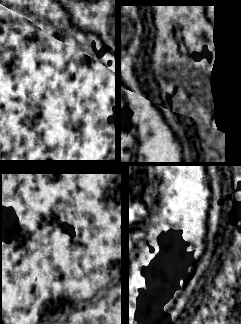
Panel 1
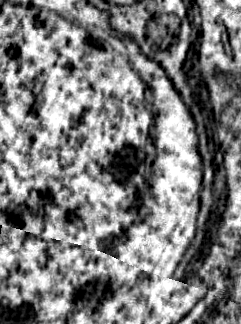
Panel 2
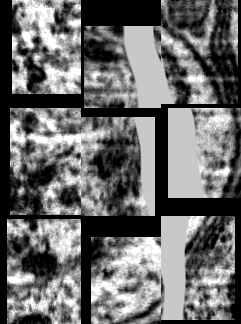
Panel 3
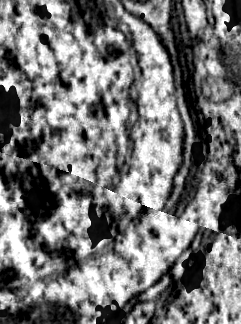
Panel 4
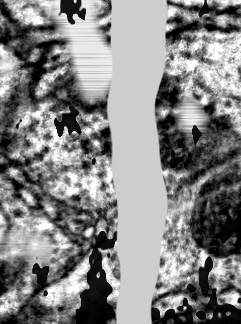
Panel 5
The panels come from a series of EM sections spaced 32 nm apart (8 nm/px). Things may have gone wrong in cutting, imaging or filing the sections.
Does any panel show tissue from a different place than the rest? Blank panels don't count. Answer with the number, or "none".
5

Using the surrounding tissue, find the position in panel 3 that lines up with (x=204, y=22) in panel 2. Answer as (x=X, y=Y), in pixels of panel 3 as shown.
(x=231, y=2)

